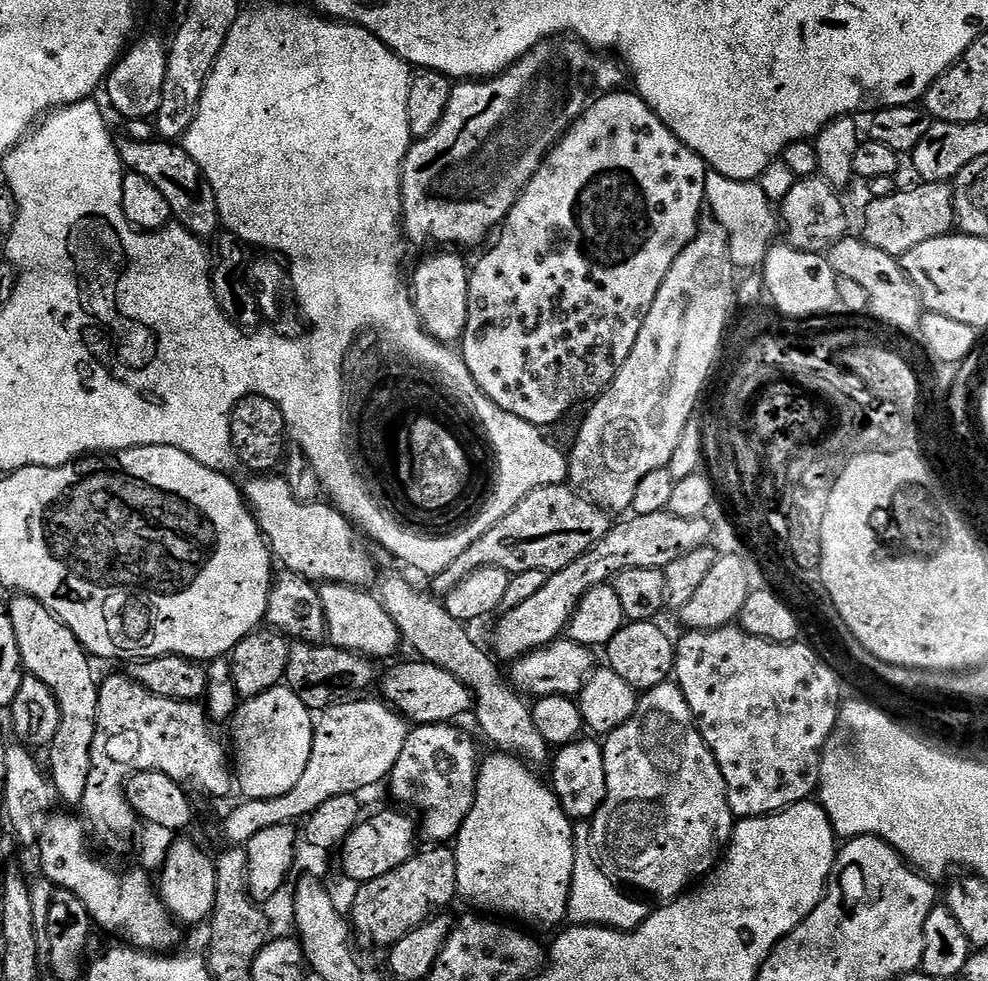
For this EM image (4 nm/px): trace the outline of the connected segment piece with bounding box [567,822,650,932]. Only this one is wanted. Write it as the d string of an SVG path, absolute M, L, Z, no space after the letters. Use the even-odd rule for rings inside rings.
M577 823L574 831L578 854L574 858L574 874L572 875L572 889L568 895L567 919L572 924L600 924L603 928L616 928L619 932L631 932L632 929L638 928L641 922L648 917L649 905L644 905L640 900L631 900L626 893L619 892L612 885L613 877L607 871L604 873L600 869L601 861L594 855L591 823Z

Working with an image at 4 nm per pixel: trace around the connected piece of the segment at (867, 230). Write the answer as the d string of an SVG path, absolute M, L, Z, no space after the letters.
M920 182L917 188L897 190L886 198L872 198L864 212L862 239L886 254L902 258L914 246L930 242L930 238L949 235L953 231L956 212L952 202L952 189L944 182Z

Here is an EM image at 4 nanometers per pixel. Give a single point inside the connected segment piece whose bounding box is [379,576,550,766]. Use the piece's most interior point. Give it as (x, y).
(504, 716)

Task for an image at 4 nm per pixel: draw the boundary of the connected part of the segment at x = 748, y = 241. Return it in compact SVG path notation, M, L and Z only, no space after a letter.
M709 171L706 178L706 208L711 219L716 220L722 226L722 230L728 235L728 245L732 255L733 265L737 269L756 270L763 265L768 256L768 249L773 247L772 235L778 232L778 216L772 212L772 204L768 196L759 188L759 183L751 180L735 180L726 178L722 174Z

